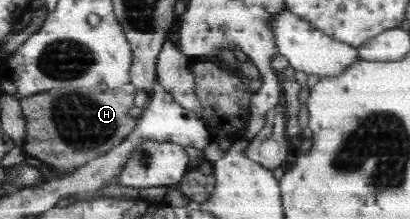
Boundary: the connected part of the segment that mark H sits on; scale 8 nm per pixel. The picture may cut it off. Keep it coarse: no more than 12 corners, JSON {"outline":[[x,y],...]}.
{"outline":[[138,86],[58,88],[22,98],[19,156],[62,173],[137,130]]}

